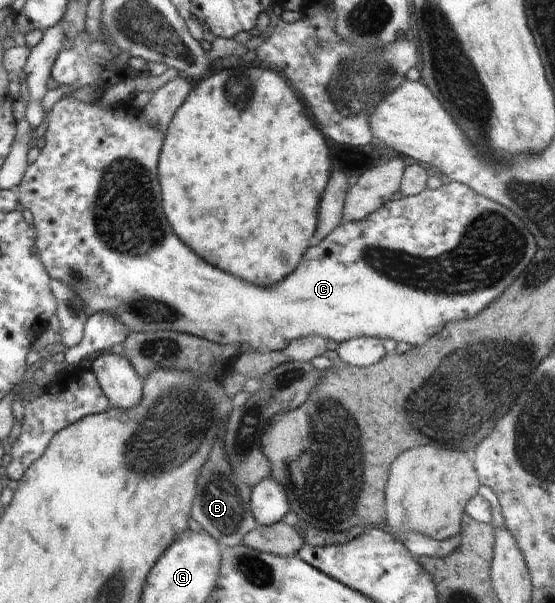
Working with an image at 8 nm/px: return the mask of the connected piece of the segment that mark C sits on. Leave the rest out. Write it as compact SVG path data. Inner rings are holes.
M63 98L47 114L46 122L39 134L45 137L45 146L41 149L37 160L33 164L28 164L23 180L18 185L19 192L16 195L19 209L29 210L33 215L32 225L37 232L35 249L39 253L39 260L42 260L51 278L67 284L71 288L71 292L83 300L83 304L87 306L89 312L111 314L129 332L176 331L187 333L205 338L216 344L231 344L239 350L239 354L283 351L293 339L297 340L309 335L323 336L327 341L335 340L338 343L355 337L392 338L397 342L403 341L407 344L413 344L414 347L429 340L445 324L453 322L453 320L469 318L469 316L481 312L483 308L487 308L487 304L491 304L527 268L529 261L535 256L539 247L535 237L514 212L502 204L480 195L466 184L451 181L450 184L442 184L437 189L426 188L419 194L404 196L399 200L390 200L372 212L365 220L341 222L323 240L311 244L299 261L297 268L279 284L257 286L257 284L243 282L243 280L206 263L203 258L199 258L193 250L181 242L171 230L163 212L158 178L158 161L164 136L155 126L149 124L149 120L141 114L140 110L131 108L128 102L108 104L107 106L107 104L101 104L99 100L92 104L78 102L72 98Z

